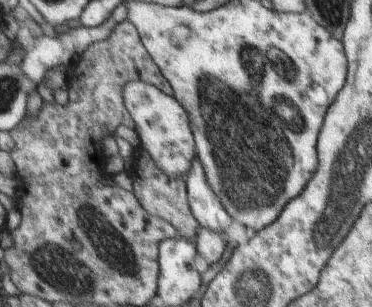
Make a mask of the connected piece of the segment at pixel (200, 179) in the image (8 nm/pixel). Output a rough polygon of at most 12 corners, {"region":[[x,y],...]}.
{"region":[[197,154],[185,180],[200,226],[226,234],[233,217]]}

